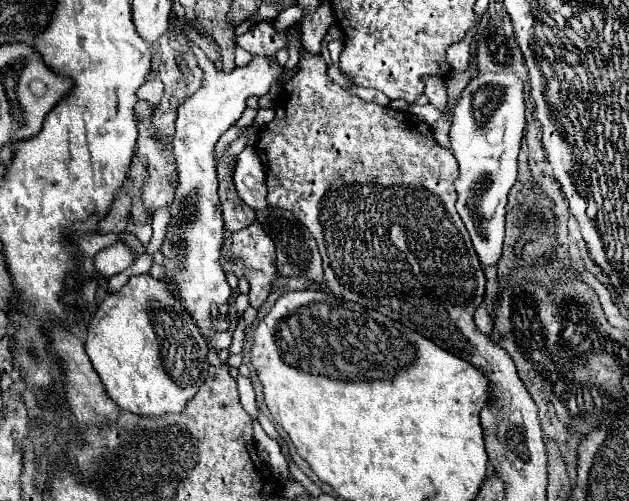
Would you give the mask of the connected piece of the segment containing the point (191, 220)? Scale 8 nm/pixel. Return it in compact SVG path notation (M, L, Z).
M187 40L187 44L189 50L193 50L193 54L197 56L201 70L205 72L205 78L201 88L177 108L173 148L179 170L179 184L177 184L177 196L169 206L173 220L167 228L161 252L165 254L163 266L167 278L177 282L177 296L181 304L191 316L195 316L197 326L201 328L201 332L205 332L205 338L209 340L209 348L217 346L219 350L223 350L231 344L231 332L213 330L211 310L227 302L227 298L231 296L231 286L225 280L225 272L221 272L221 266L217 264L223 242L223 218L217 196L217 176L215 176L217 162L213 158L213 150L219 136L241 118L247 106L245 100L249 96L259 98L267 94L271 84L275 84L281 78L283 68L267 56L253 56L249 66L235 68L233 72L225 74L219 72L215 64L207 60L205 52L197 48L191 40Z

